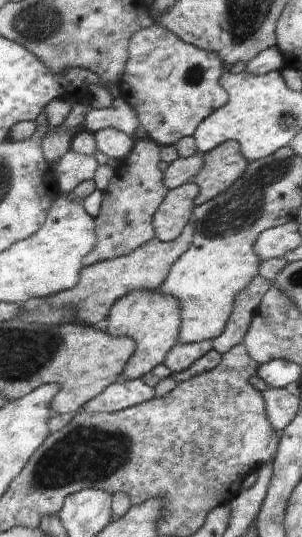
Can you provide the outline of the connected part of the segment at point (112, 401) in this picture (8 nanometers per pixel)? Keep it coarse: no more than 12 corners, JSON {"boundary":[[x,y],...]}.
{"boundary":[[140,378],[120,379],[85,404],[119,413],[155,396]]}

